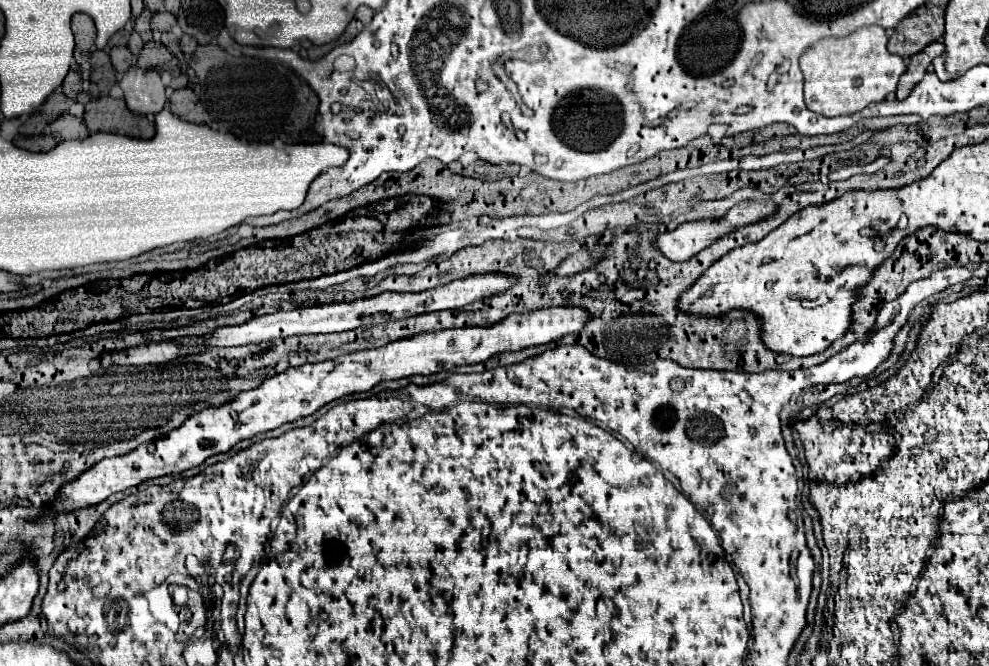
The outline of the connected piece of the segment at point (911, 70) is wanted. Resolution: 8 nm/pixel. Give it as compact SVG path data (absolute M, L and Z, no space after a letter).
M933 42L933 44L929 44L927 48L923 48L919 54L915 54L915 56L909 58L907 72L901 76L901 80L899 80L899 84L897 84L897 90L895 90L897 100L905 100L905 98L909 96L909 92L913 90L913 86L923 80L927 68L929 68L929 64L931 64L931 60L933 60L935 56L941 56L943 52L945 52L943 42Z

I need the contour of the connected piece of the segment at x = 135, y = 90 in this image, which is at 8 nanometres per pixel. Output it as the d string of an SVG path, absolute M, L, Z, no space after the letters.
M131 68L123 74L119 86L133 114L157 114L165 106L165 86L157 70Z

